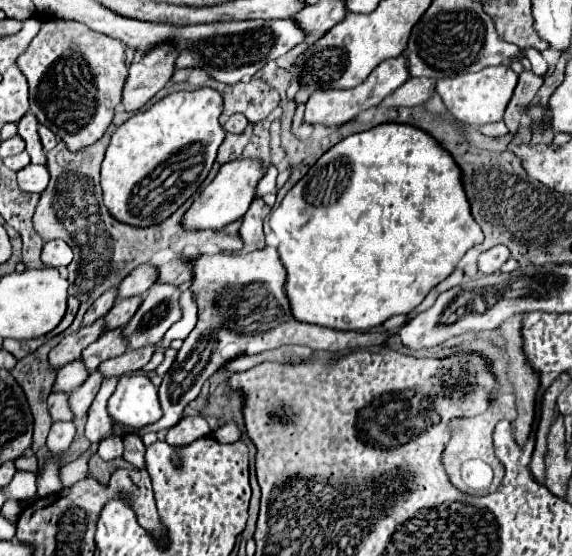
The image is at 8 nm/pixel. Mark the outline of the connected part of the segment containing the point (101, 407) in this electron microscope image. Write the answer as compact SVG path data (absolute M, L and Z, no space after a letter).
M117 377L113 379L105 379L99 393L95 395L95 401L89 409L89 417L87 417L87 427L85 427L85 437L91 441L91 443L99 443L103 437L107 437L113 429L111 421L109 421L109 415L107 415L107 401L113 393L117 385Z

